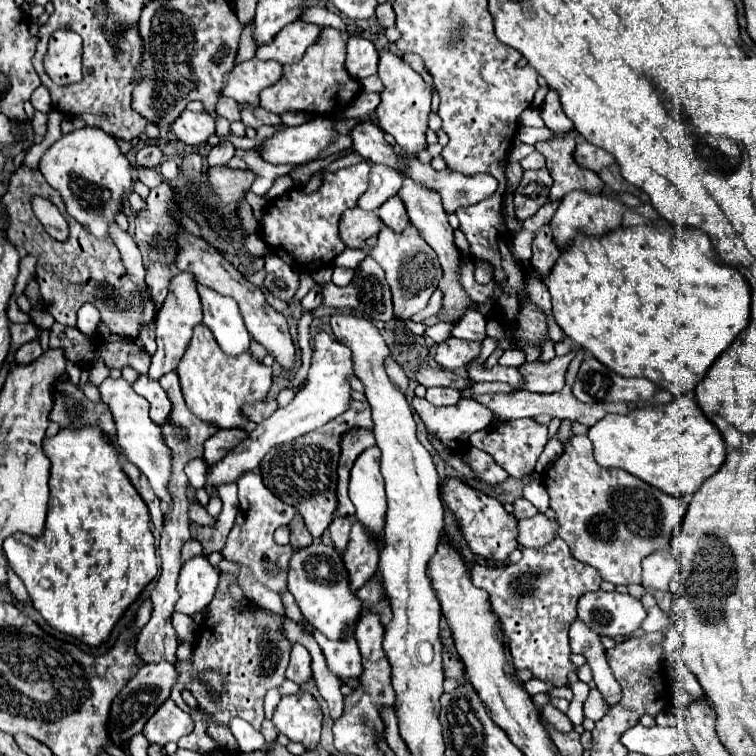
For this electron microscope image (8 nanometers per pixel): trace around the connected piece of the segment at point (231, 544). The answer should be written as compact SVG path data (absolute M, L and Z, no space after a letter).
M248 472L248 476L242 476L238 480L238 498L240 498L238 516L236 516L236 522L234 522L230 534L228 534L226 546L222 548L220 554L228 562L240 562L240 564L252 568L256 580L260 580L270 590L280 594L286 590L288 560L292 556L292 548L278 546L274 542L272 534L278 526L288 524L292 520L292 516L296 514L296 510L290 504L284 504L276 496L272 496L272 492L268 492L268 488L262 484L260 474L254 474L254 472Z

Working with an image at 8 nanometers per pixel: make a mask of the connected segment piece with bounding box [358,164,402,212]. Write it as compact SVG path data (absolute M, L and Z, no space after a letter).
M372 164L372 172L370 172L370 186L368 190L360 196L358 206L364 210L376 210L380 208L388 198L396 196L398 190L402 188L402 176L388 166L378 166Z

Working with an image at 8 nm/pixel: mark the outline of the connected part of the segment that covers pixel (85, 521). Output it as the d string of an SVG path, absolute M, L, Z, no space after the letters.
M96 428L58 432L54 438L44 440L44 454L50 460L46 528L36 540L20 534L4 540L4 554L10 568L24 582L34 608L48 624L90 648L98 648L110 638L112 628L128 606L138 600L146 584L150 584L158 574L150 514L144 500L140 500L140 494L132 488L128 476L124 476L118 462L118 450L108 444L106 436L96 432Z

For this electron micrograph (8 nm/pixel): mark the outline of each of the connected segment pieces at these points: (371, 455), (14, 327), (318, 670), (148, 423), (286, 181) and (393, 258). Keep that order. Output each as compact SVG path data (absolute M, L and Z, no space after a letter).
M372 446L358 456L350 478L350 500L356 508L356 518L376 540L376 548L382 552L384 540L384 514L386 492L384 476L380 472L380 448Z
M30 322L30 324L10 324L10 334L12 334L12 350L16 350L18 346L22 346L24 342L34 340L38 330L40 330L40 326L36 326L34 322Z
M316 650L316 652L310 652L312 656L312 672L314 672L314 680L316 680L316 686L318 686L318 692L320 696L326 700L328 704L328 710L330 710L330 718L336 720L340 714L342 714L342 702L344 702L344 696L340 692L340 680L330 672L328 664L326 664L326 658L322 654L322 650Z
M106 378L100 384L100 398L104 404L108 404L116 428L118 428L118 444L124 452L124 456L136 464L140 468L142 474L146 474L146 478L152 484L152 490L156 492L156 496L164 502L164 504L172 504L172 498L168 496L166 484L170 480L170 472L172 472L172 454L168 452L162 436L160 436L160 426L156 426L150 416L148 416L148 402L142 396L136 396L136 392L132 392L130 384L124 378Z
M280 176L280 178L274 180L274 184L272 184L270 192L268 192L268 198L276 200L276 198L280 198L284 192L290 192L292 188L294 188L292 178L290 178L290 176Z
M384 226L378 234L376 246L368 250L368 256L372 256L386 272L386 280L392 290L396 318L410 318L414 312L426 308L432 292L438 288L440 282L440 262L436 252L420 236L416 226L408 226L402 232L392 232L388 226Z

